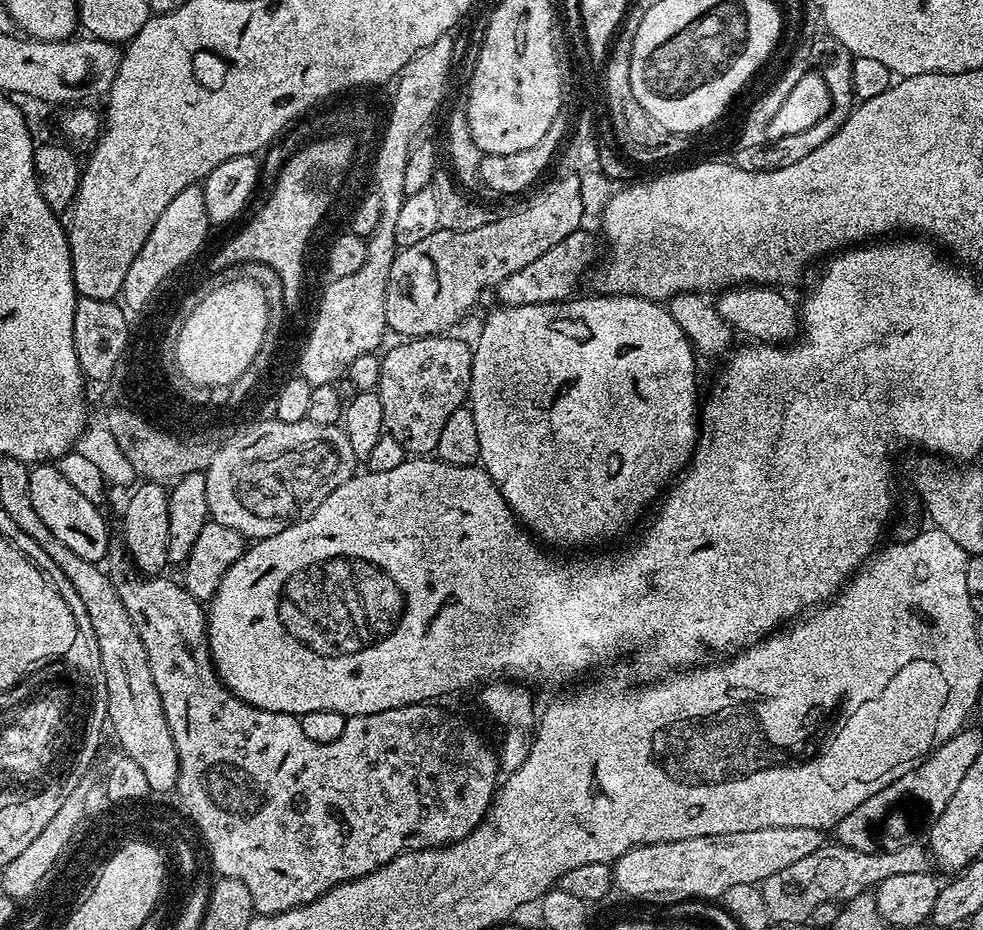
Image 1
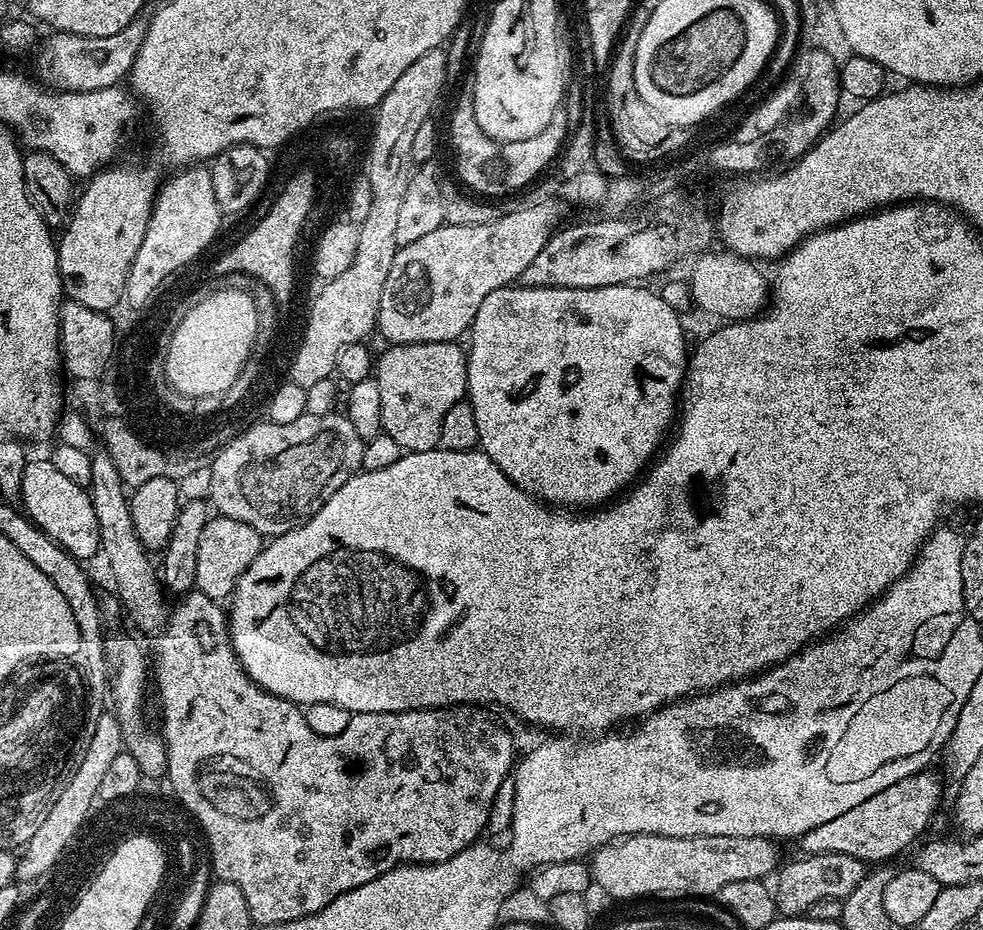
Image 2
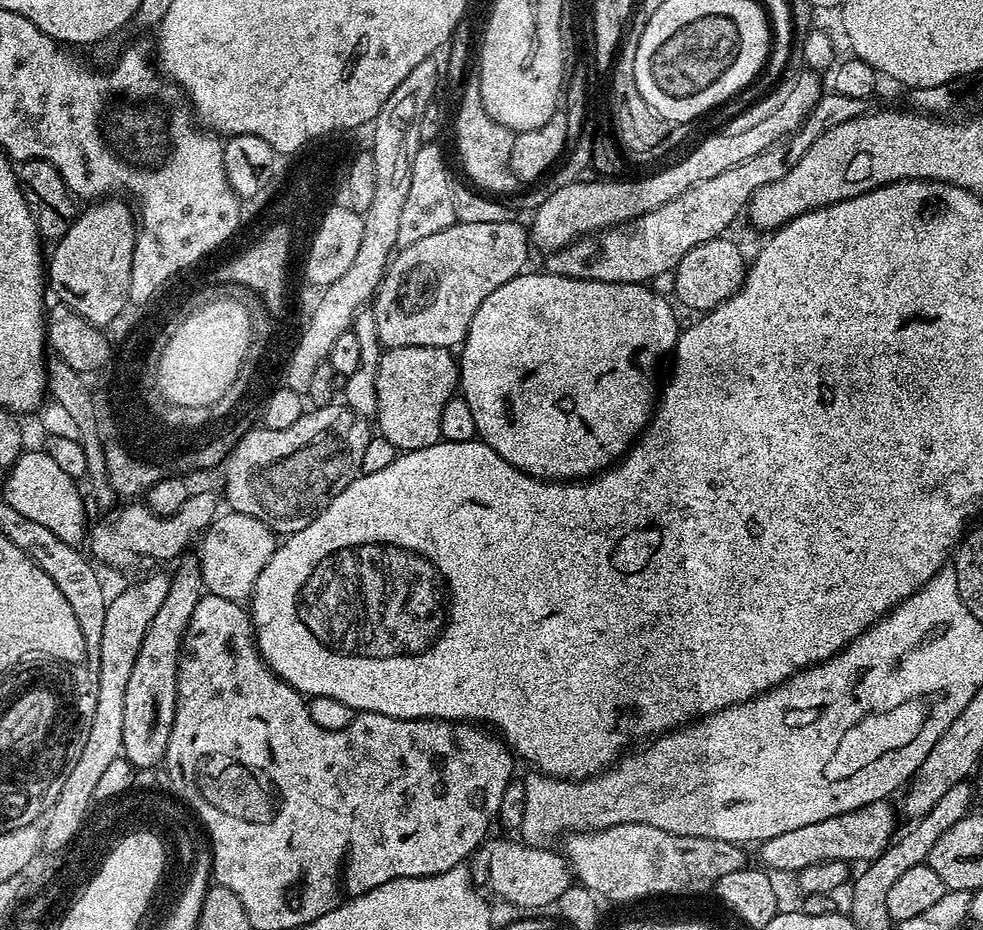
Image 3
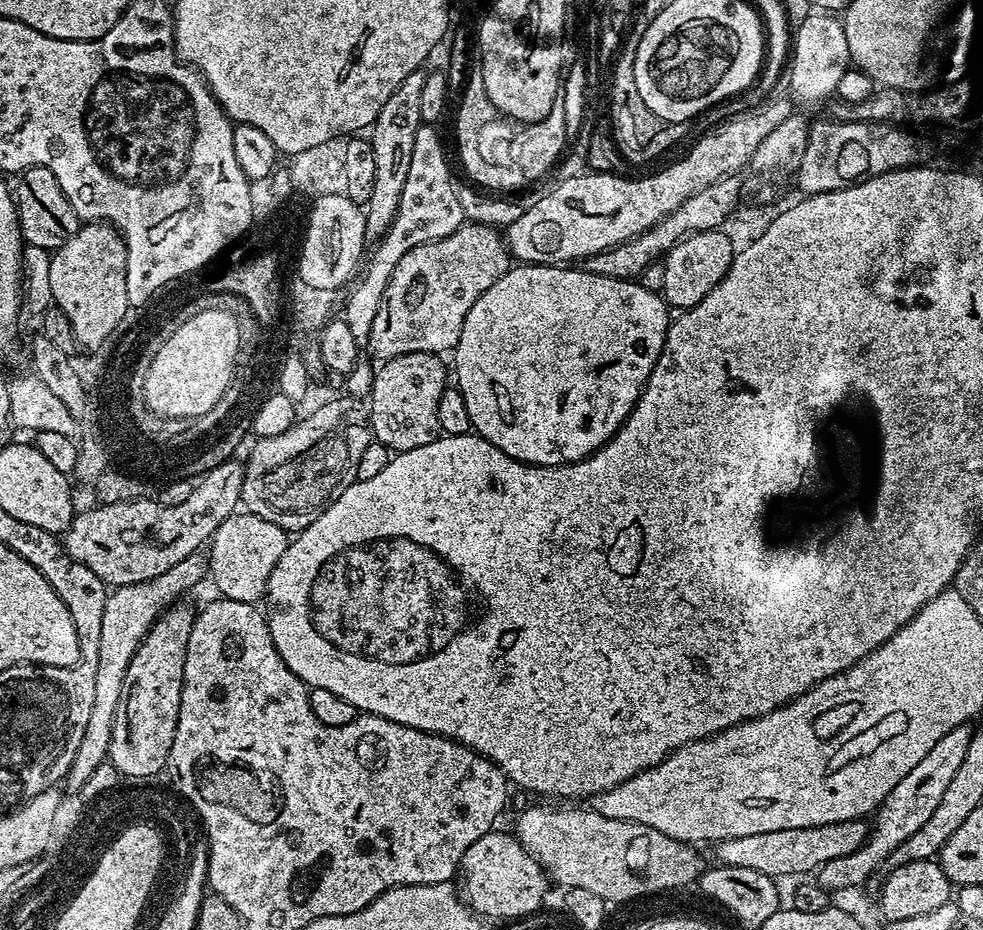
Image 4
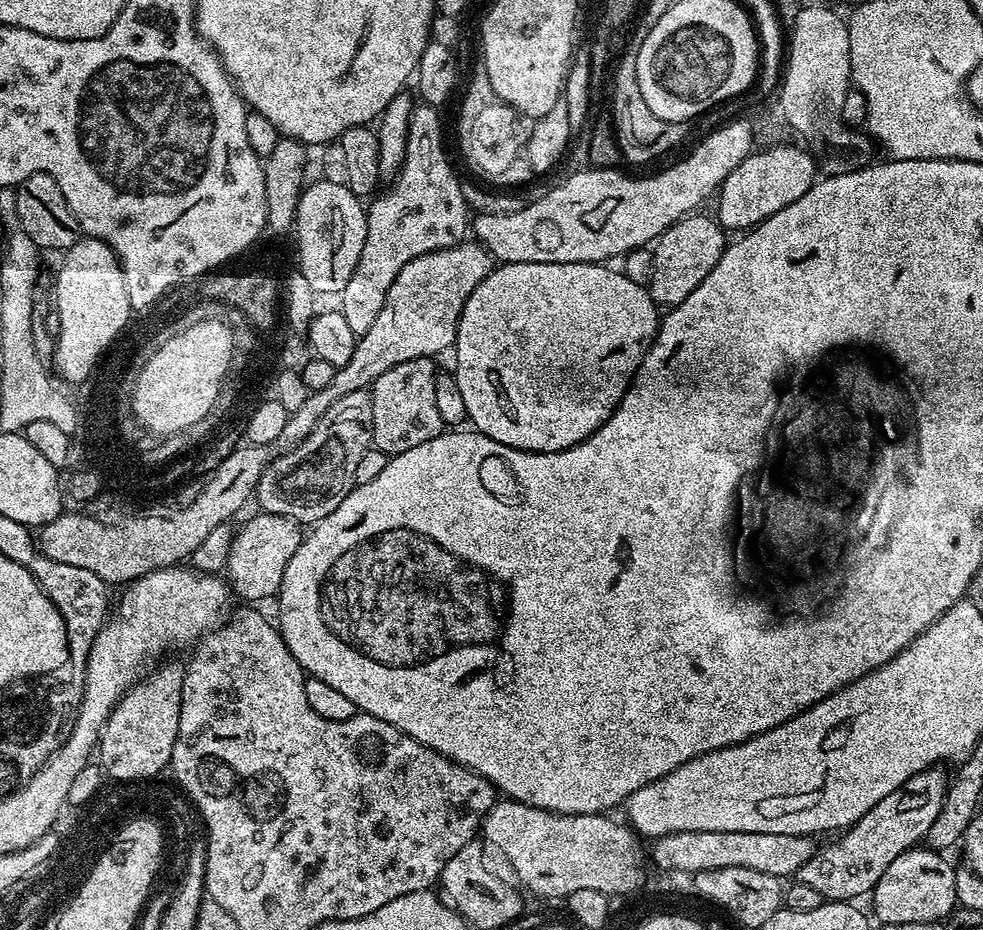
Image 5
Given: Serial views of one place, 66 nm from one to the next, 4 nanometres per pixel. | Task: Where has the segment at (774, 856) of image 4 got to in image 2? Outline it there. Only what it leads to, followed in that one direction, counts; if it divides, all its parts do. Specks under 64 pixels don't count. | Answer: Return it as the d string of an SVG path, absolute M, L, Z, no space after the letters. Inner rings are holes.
M921 770L912 776L902 778L902 782L886 786L886 790L878 790L874 798L866 798L862 806L854 806L831 822L822 822L822 826L814 826L814 830L799 837L799 851L806 856L817 856L827 852L850 854L850 858L858 858L876 866L881 862L890 862L888 860L908 847L911 849L925 835L923 832L927 830L928 823L940 804L940 795L944 792L939 778L928 771L932 770Z

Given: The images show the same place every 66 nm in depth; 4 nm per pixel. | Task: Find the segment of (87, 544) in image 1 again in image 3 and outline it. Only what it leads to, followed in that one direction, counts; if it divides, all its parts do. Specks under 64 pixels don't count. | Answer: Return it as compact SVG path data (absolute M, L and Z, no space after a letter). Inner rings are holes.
M25 450L20 453L20 457L7 469L4 480L4 492L2 498L18 514L23 514L25 518L39 522L41 526L46 526L53 534L58 534L62 542L83 545L86 540L86 533L90 528L88 516L84 513L84 500L80 497L81 485L70 478L70 474L63 472L54 458L48 456L47 451L31 452Z

